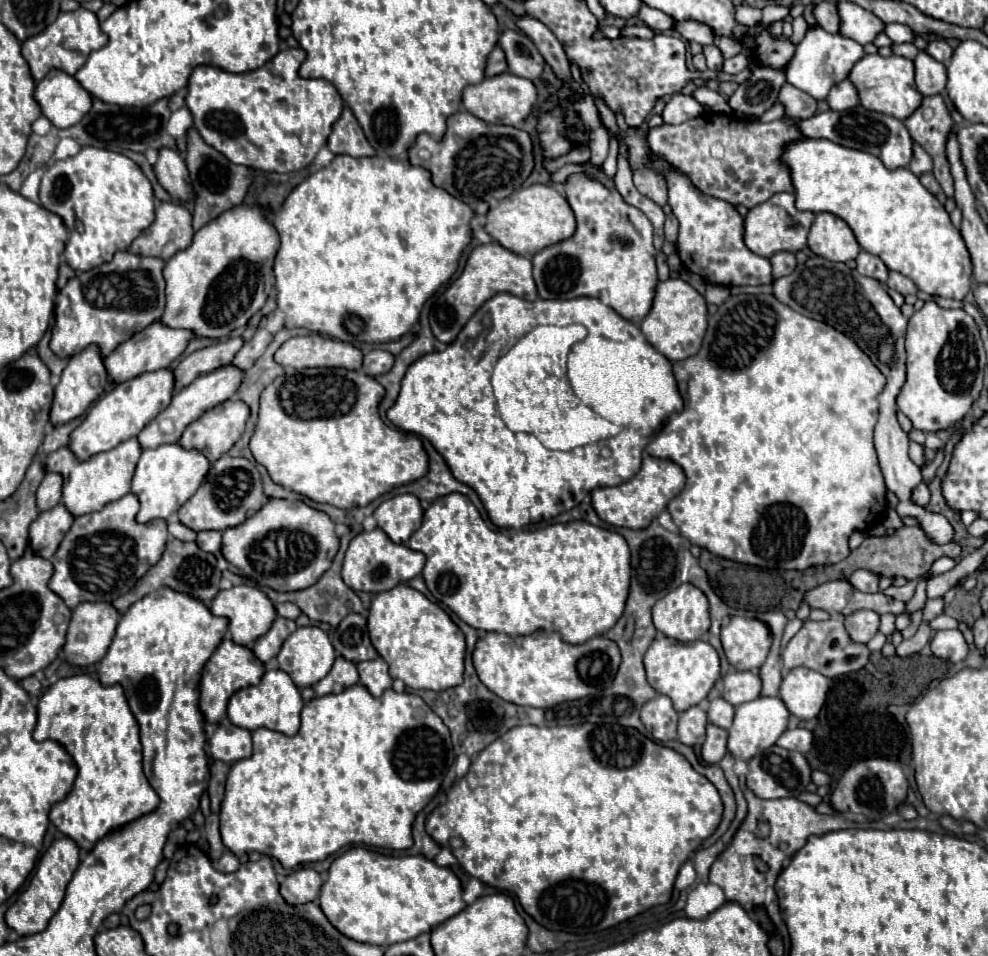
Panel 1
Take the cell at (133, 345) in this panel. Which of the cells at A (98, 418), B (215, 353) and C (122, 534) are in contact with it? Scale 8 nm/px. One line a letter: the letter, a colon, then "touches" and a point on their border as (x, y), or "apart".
A: touches (142, 373)
B: touches (178, 360)
C: apart

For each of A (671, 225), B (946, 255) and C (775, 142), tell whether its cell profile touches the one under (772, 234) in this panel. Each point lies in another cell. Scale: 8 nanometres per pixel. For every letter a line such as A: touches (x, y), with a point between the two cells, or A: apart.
A: apart
B: touches (801, 209)
C: touches (770, 197)

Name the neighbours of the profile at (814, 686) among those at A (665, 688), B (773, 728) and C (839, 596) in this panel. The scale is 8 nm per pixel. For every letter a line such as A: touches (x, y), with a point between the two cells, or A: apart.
A: apart
B: touches (785, 706)
C: apart

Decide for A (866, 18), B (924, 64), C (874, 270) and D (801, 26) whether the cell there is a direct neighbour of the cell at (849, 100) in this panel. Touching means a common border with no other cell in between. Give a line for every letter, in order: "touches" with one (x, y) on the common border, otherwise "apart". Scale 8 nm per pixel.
A: apart
B: apart
C: apart
D: apart

